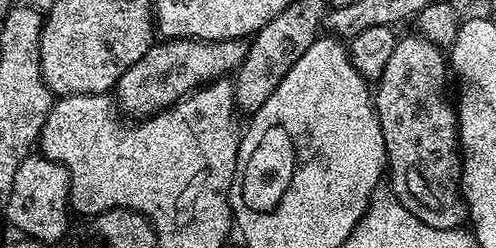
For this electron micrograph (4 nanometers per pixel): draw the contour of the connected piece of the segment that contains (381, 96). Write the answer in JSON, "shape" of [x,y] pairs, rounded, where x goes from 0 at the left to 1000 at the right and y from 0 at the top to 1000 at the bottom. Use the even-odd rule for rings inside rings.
{"shape":[[[831,133],[798,153],[796,194],[768,310],[752,351],[756,452],[776,552],[780,669],[788,742],[784,766],[833,875],[873,907],[881,923],[933,915],[944,895],[942,827],[933,810],[933,645],[925,589],[925,472],[919,435],[901,403],[901,319],[905,335],[905,238],[895,194],[855,141]]]}

